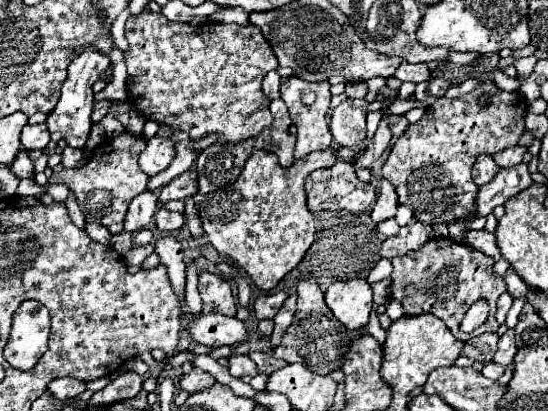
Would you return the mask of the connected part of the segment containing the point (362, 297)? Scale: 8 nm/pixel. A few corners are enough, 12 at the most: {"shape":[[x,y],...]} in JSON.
{"shape":[[365,279],[337,281],[325,301],[345,329],[367,325],[373,291]]}

